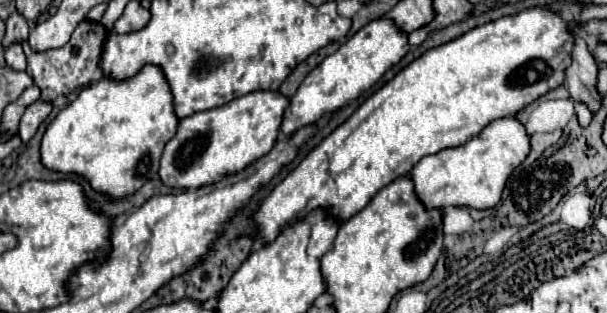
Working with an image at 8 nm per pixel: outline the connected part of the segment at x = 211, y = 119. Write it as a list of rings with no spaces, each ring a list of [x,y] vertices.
[[[253,91],[221,107],[181,119],[175,137],[165,145],[161,157],[161,181],[169,187],[195,189],[245,169],[245,165],[251,165],[275,145],[287,105],[289,97],[279,91]]]

